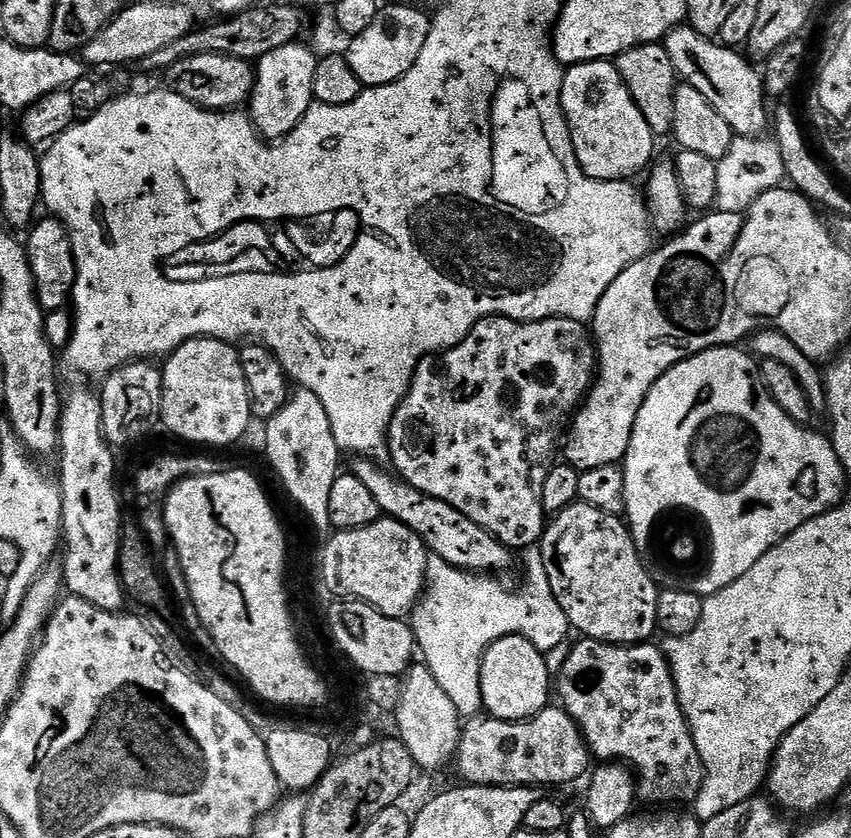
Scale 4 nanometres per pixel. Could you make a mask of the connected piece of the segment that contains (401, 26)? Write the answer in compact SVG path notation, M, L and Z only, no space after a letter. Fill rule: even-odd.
M392 4L381 7L380 13L362 30L362 34L351 37L347 41L346 55L354 74L364 83L365 88L377 88L398 82L414 62L418 62L418 54L422 54L422 46L426 46L429 13L419 12L408 4Z

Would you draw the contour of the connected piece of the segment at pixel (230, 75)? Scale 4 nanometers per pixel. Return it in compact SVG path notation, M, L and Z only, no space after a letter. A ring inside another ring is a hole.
M198 54L192 58L182 58L166 70L167 87L182 98L194 102L199 108L214 112L239 109L249 103L252 87L256 84L256 69L247 60L222 54Z

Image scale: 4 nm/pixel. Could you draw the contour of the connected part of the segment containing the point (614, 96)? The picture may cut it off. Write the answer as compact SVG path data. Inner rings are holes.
M591 60L585 64L571 65L564 73L560 101L568 123L568 136L574 142L578 166L582 166L587 176L595 180L631 181L636 178L632 176L638 175L640 171L641 175L653 163L652 151L658 143L657 137L650 130L650 126L646 126L642 110L638 110L630 90L626 90L612 60Z

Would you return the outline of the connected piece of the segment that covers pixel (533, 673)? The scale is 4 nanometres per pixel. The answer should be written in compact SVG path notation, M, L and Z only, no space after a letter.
M507 636L489 646L480 662L480 685L487 715L497 720L531 720L549 707L548 664L544 660L547 660L545 653L538 651L525 636Z

